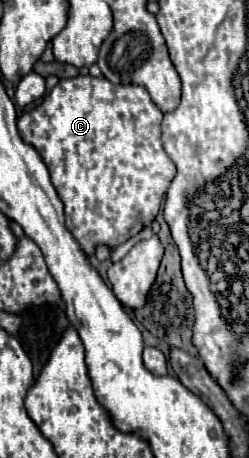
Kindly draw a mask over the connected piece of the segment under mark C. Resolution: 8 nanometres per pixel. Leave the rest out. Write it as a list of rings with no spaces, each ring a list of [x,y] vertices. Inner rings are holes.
[[[77,75],[73,79],[61,79],[53,91],[43,99],[43,103],[33,109],[31,113],[23,113],[19,117],[19,131],[23,135],[25,141],[29,141],[43,157],[43,161],[47,163],[49,167],[49,173],[53,175],[53,185],[65,205],[65,227],[71,231],[71,235],[77,239],[77,243],[81,245],[81,251],[91,257],[95,255],[95,247],[97,245],[107,245],[109,249],[115,249],[117,245],[129,241],[131,237],[135,237],[139,231],[143,231],[143,227],[147,227],[155,215],[159,213],[159,207],[161,207],[161,199],[165,197],[165,191],[169,187],[169,183],[173,181],[175,177],[175,165],[173,161],[169,159],[169,155],[165,153],[163,149],[163,143],[161,143],[161,119],[163,119],[163,113],[157,109],[157,105],[151,101],[149,93],[139,87],[139,85],[111,85],[109,79],[105,77],[91,77],[91,75]]]

